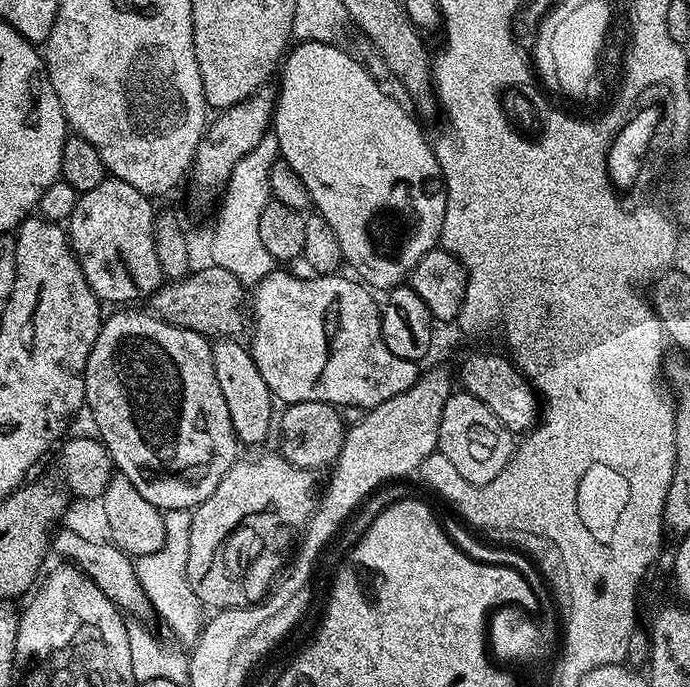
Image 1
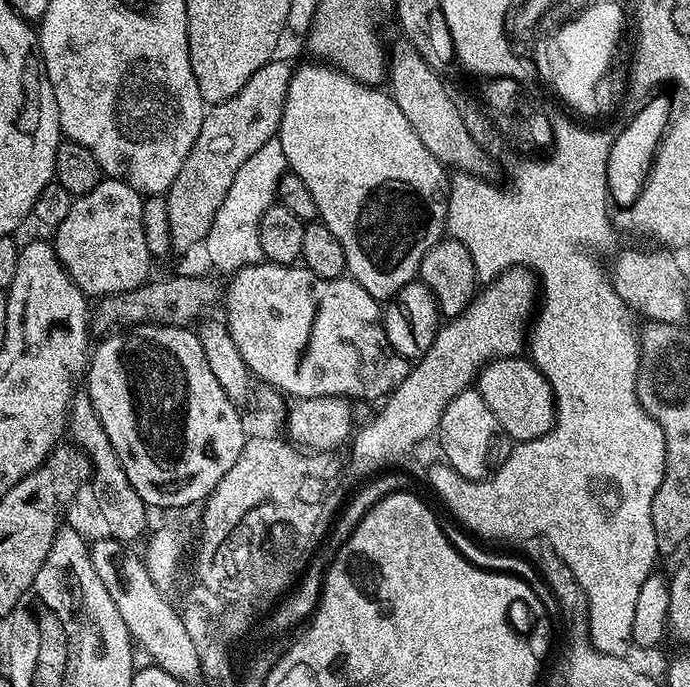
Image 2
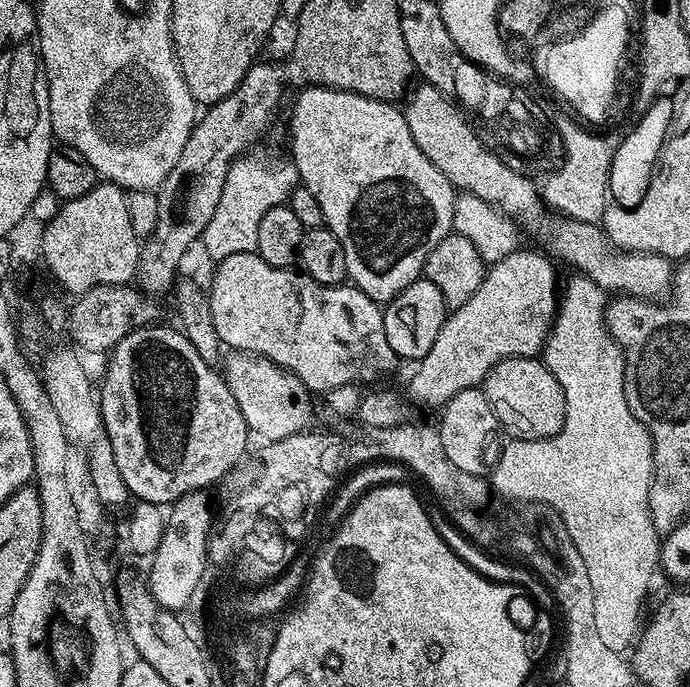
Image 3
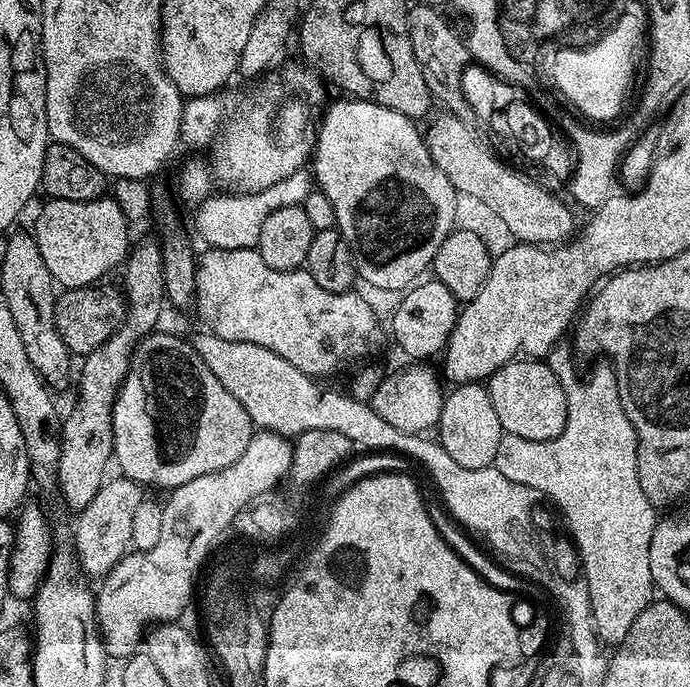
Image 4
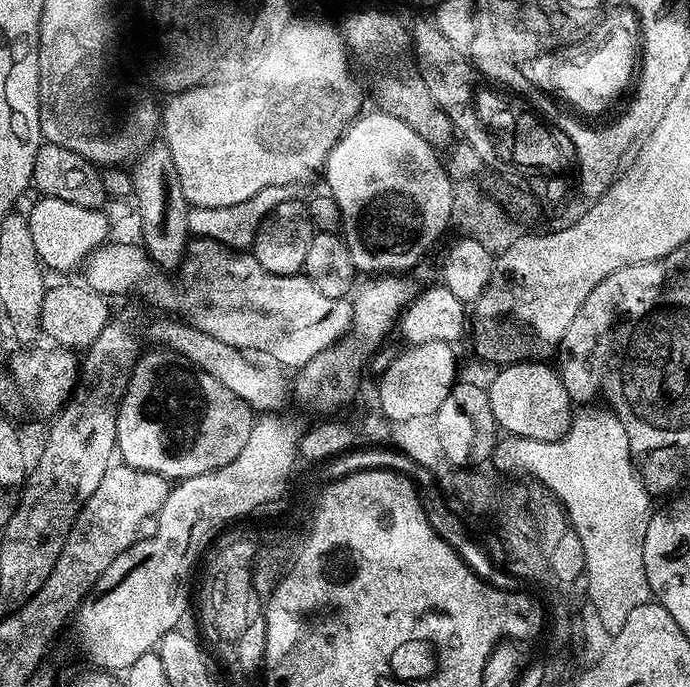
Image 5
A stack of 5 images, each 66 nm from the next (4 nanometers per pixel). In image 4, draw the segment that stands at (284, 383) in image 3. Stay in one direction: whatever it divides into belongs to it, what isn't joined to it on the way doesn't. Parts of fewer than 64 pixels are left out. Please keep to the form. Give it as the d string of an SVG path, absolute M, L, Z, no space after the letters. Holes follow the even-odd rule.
M200 330L196 337L190 340L192 349L202 358L202 362L242 402L242 410L250 414L253 425L257 429L265 432L277 432L285 438L295 438L301 436L306 430L338 430L338 434L343 434L348 439L349 445L362 448L372 454L383 453L391 450L396 454L415 453L421 447L422 441L419 435L403 432L390 426L389 422L372 409L372 405L366 401L356 401L354 397L345 394L343 391L331 392L328 388L323 388L323 383L317 382L313 377L307 376L298 366L290 366L286 358L274 354L274 350L266 350L266 346L254 346L254 342L230 342L230 338L218 338L213 332Z

